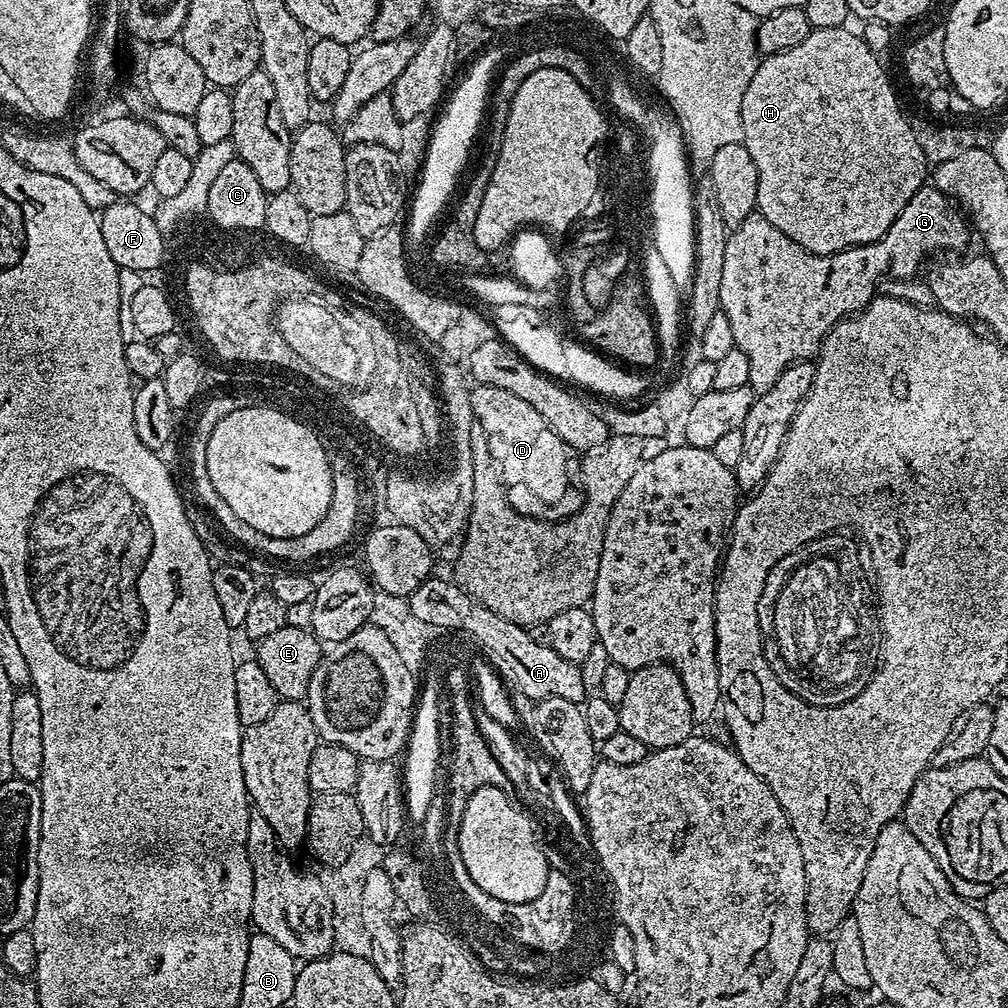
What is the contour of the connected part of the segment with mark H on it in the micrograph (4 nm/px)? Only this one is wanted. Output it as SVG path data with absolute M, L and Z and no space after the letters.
M845 26L834 30L818 30L812 32L798 46L790 50L782 50L773 56L764 56L754 70L754 78L750 78L750 86L746 86L746 94L742 94L742 134L746 150L750 150L750 158L754 158L754 166L758 169L758 198L756 207L759 215L770 222L770 226L778 226L786 238L798 242L808 252L819 256L829 256L854 246L873 244L894 226L894 218L902 214L902 206L914 198L914 194L926 182L924 171L930 168L928 159L922 154L922 146L918 146L918 138L914 138L912 120L904 117L905 109L897 96L897 87L889 69L882 63L881 57L866 46L863 35L851 32Z

